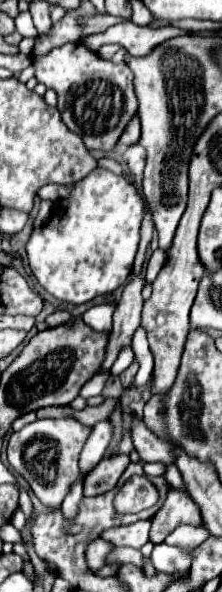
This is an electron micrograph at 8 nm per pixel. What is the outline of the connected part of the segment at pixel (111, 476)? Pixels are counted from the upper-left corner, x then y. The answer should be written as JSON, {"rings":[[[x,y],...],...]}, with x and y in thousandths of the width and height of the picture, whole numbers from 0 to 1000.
{"rings":[[[568,767],[459,774],[441,780],[441,787],[423,791],[423,797],[405,797],[405,804],[378,811],[378,834],[432,838],[432,834],[468,834],[468,831],[505,828],[532,818],[532,811],[577,784],[586,784],[586,770],[568,770]]]}

